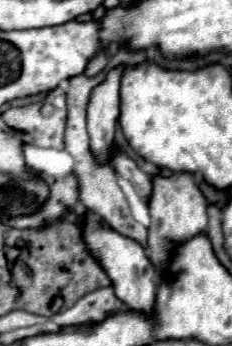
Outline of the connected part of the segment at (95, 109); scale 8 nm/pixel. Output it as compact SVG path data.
M115 66L107 72L105 80L91 92L87 106L87 132L91 138L91 150L99 162L111 160L111 144L115 124L119 118L119 80L123 66Z

